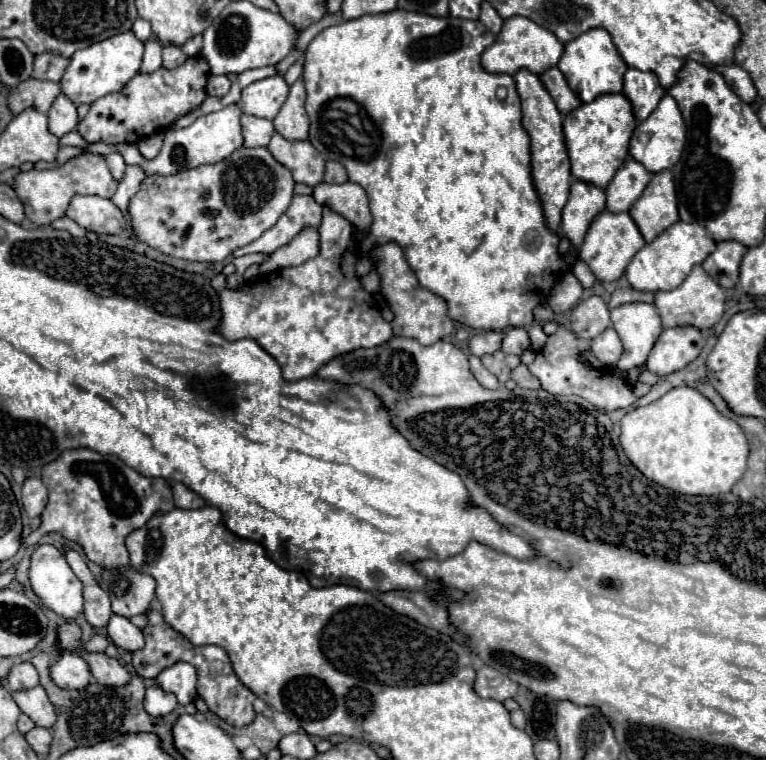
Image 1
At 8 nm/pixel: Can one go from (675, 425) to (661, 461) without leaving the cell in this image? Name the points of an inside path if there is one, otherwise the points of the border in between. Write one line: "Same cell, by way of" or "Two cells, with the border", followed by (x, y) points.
Same cell, by way of (684, 447)

